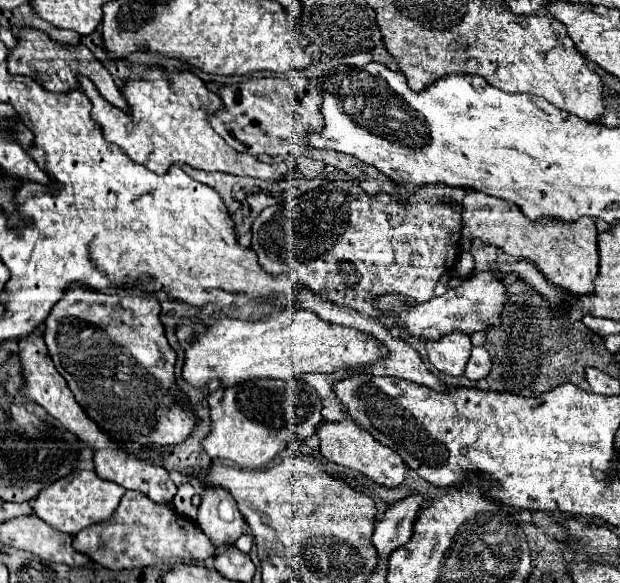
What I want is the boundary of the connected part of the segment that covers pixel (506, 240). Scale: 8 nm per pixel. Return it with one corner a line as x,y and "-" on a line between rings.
467,191
461,203
461,217
465,239
481,239
487,245
497,245
507,255
516,259
533,261
551,283
559,285
571,295
589,295
593,291
593,279
599,269
599,257
597,229
591,217
581,217
573,223
565,223
563,219
531,221
515,204
491,195
481,195
479,191

